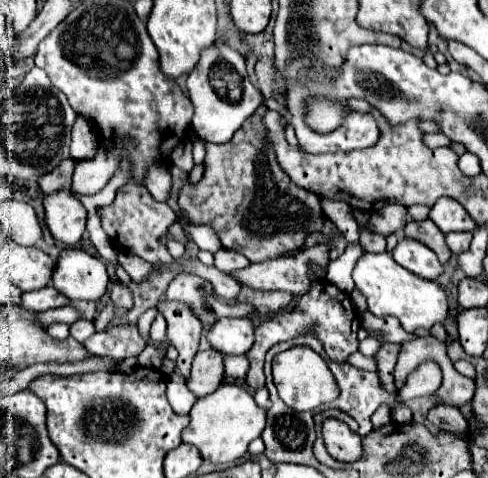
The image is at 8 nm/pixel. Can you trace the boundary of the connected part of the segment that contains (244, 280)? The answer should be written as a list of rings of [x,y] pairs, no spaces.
[[[316,243],[312,247],[304,247],[298,255],[294,257],[278,257],[278,259],[272,259],[270,263],[252,263],[244,269],[238,269],[238,271],[232,271],[230,275],[234,279],[238,279],[238,283],[246,285],[246,287],[252,287],[256,291],[286,291],[290,293],[292,297],[298,297],[298,295],[304,295],[312,283],[314,283],[314,275],[312,275],[312,269],[310,265],[318,265],[320,269],[326,271],[326,265],[328,265],[328,255],[330,255],[330,247],[328,243]]]

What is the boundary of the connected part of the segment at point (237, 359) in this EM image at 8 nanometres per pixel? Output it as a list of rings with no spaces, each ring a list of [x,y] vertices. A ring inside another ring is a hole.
[[[224,355],[224,375],[230,379],[242,379],[248,371],[244,355]]]

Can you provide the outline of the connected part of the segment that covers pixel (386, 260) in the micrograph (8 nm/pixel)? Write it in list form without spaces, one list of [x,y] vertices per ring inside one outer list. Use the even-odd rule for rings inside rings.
[[[364,253],[354,267],[354,283],[368,301],[368,311],[376,317],[392,315],[400,321],[404,331],[430,329],[436,323],[444,323],[448,317],[448,301],[444,289],[436,281],[412,275],[412,271],[400,267],[390,253]]]

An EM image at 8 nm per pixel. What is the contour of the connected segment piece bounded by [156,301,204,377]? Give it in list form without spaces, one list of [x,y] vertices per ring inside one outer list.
[[[158,301],[158,311],[168,321],[168,341],[178,349],[178,371],[188,377],[192,359],[198,349],[198,341],[204,329],[204,323],[194,315],[194,311],[180,301]]]

